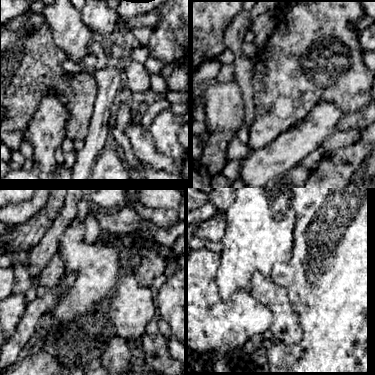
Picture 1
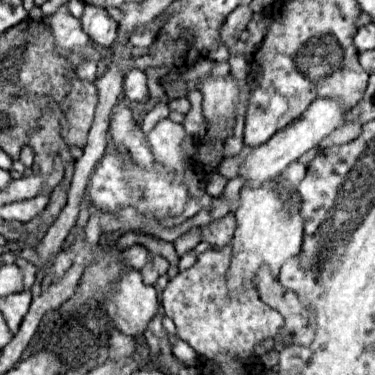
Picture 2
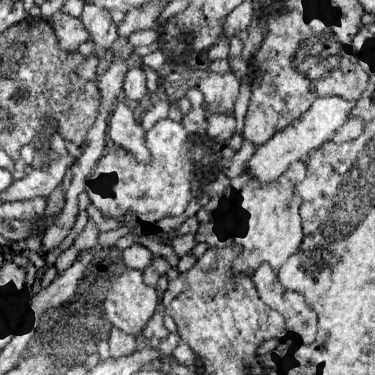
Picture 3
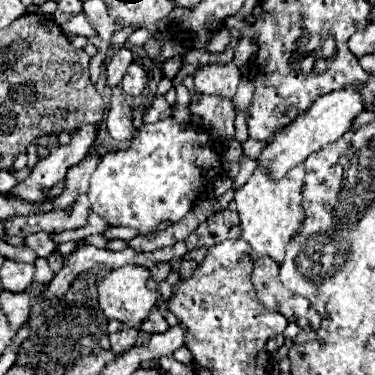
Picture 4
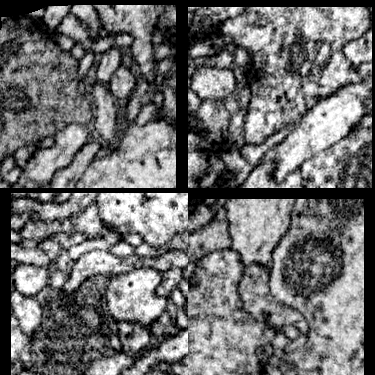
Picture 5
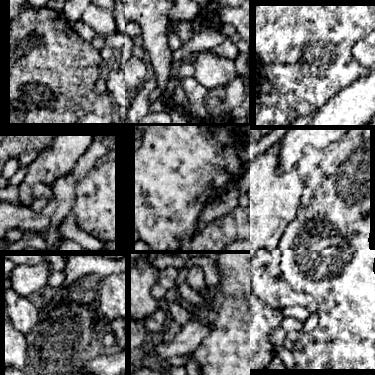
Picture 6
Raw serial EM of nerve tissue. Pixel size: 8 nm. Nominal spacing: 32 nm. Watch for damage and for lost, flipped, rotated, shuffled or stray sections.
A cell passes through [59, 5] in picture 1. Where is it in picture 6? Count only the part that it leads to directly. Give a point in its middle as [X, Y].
[102, 22]

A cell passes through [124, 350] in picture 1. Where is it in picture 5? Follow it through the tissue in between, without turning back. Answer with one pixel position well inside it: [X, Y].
[134, 339]

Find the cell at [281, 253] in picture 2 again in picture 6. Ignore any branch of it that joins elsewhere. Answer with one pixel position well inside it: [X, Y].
[268, 200]

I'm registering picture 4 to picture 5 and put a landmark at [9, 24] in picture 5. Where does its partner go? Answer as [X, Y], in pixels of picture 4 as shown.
[21, 19]

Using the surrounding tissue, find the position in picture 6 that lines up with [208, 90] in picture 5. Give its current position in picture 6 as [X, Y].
[211, 81]

